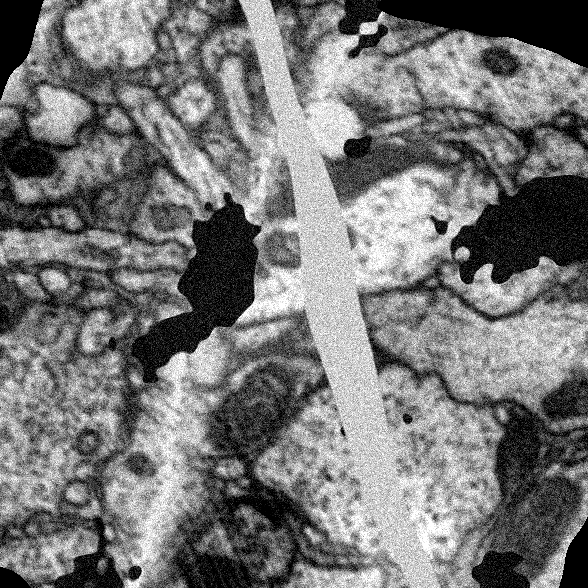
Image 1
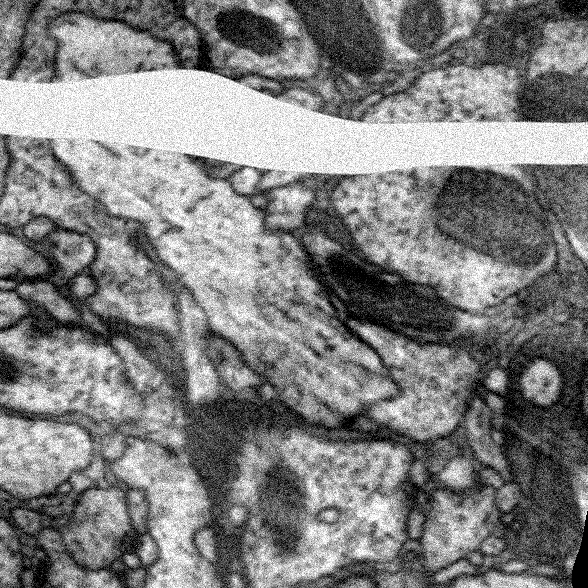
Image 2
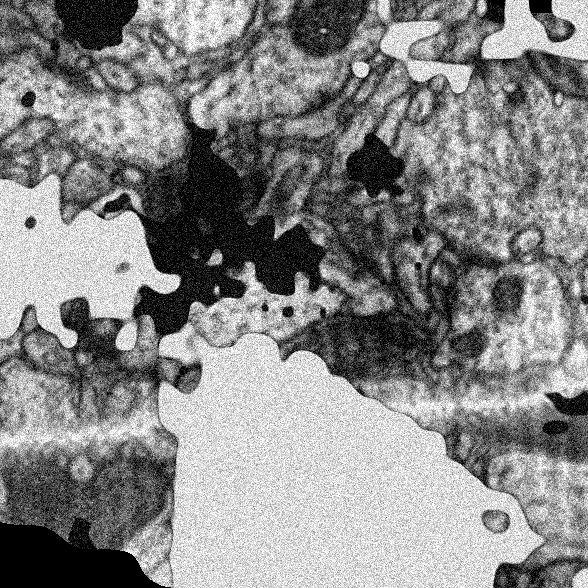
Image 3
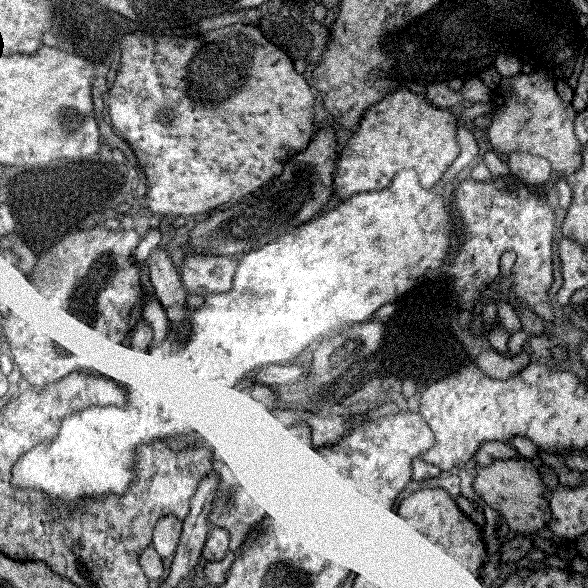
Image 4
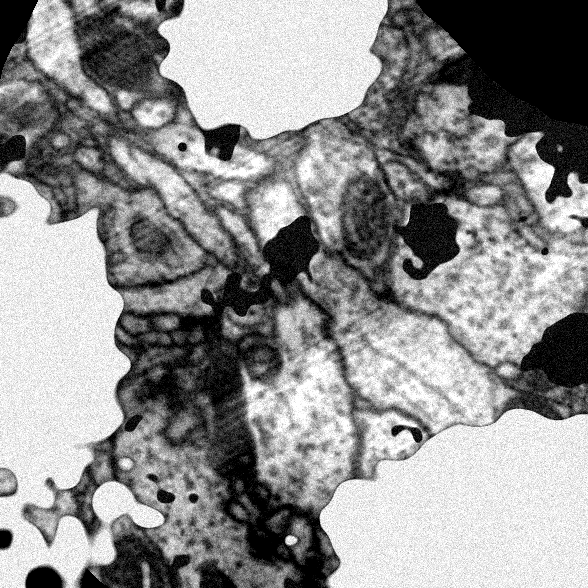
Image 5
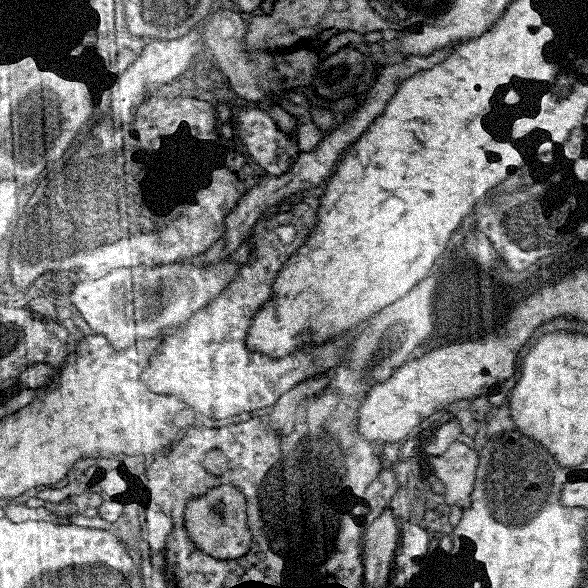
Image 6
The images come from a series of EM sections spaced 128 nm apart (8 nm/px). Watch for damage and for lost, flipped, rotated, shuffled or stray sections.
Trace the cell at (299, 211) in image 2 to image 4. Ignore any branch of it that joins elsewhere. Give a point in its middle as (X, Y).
(208, 274)

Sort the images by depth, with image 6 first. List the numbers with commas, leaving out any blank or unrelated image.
6, 2, 4, 3, 1, 5

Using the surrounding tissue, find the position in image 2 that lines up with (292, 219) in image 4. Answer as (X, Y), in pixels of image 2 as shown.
(338, 290)

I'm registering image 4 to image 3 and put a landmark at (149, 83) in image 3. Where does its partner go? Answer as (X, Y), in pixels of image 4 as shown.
(480, 455)

